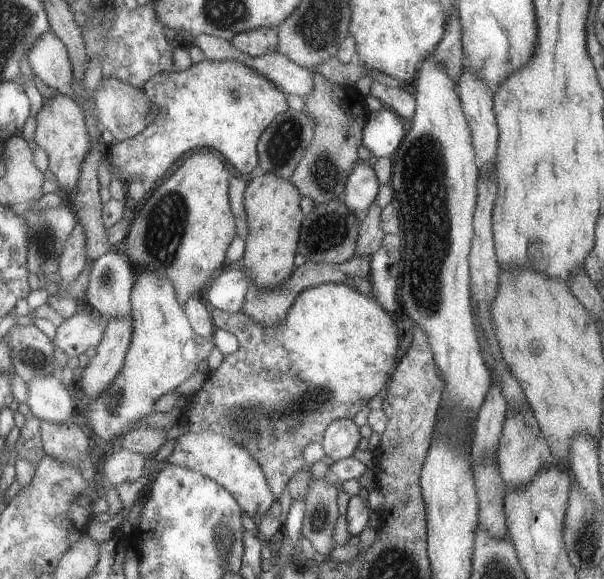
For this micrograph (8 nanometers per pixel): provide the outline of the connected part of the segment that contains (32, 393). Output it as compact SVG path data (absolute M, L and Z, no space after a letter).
M57 375L36 376L36 378L26 382L26 387L26 406L28 406L33 416L36 416L39 420L66 422L72 416L76 401L70 398L69 389L64 388L64 384L60 382Z

